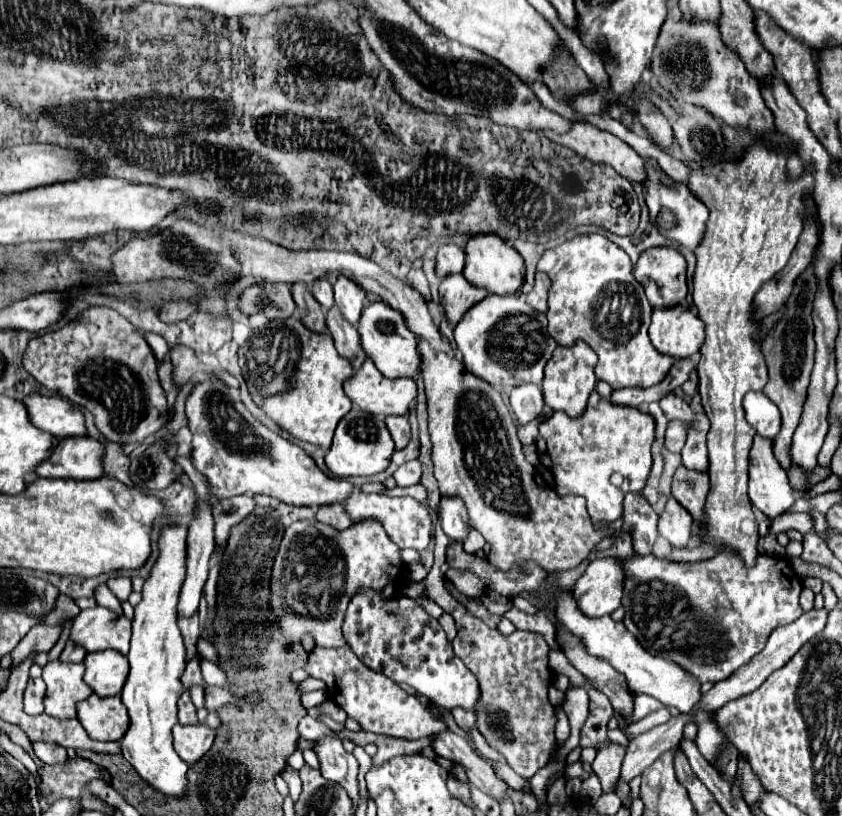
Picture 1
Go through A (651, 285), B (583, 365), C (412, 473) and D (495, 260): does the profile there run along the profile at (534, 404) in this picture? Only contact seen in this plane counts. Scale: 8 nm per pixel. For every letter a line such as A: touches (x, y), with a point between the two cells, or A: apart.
A: apart
B: touches (542, 394)
C: apart
D: apart

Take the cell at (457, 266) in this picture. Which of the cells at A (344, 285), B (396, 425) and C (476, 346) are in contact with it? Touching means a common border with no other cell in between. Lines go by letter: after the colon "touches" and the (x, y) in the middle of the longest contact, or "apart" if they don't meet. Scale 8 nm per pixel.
A: apart
B: apart
C: apart

